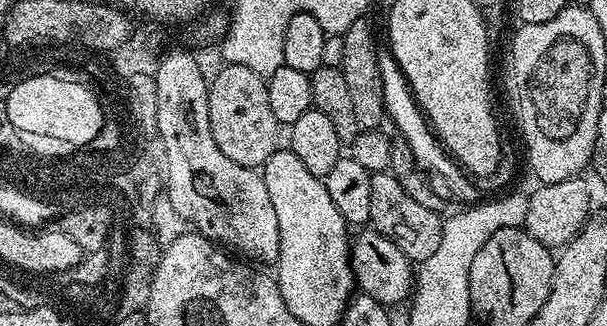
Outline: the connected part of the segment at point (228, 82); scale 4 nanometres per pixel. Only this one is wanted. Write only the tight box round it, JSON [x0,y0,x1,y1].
[208,63,280,169]

